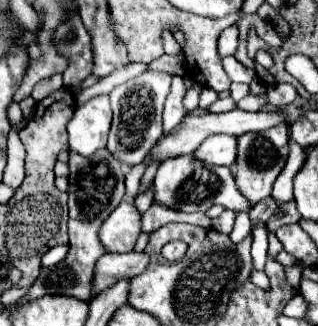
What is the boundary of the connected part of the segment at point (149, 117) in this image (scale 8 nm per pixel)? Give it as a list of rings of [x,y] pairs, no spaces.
[[[144,71],[142,75],[118,85],[110,93],[114,121],[108,137],[108,151],[126,165],[138,165],[162,135],[162,111],[170,93],[170,75],[162,71]]]

